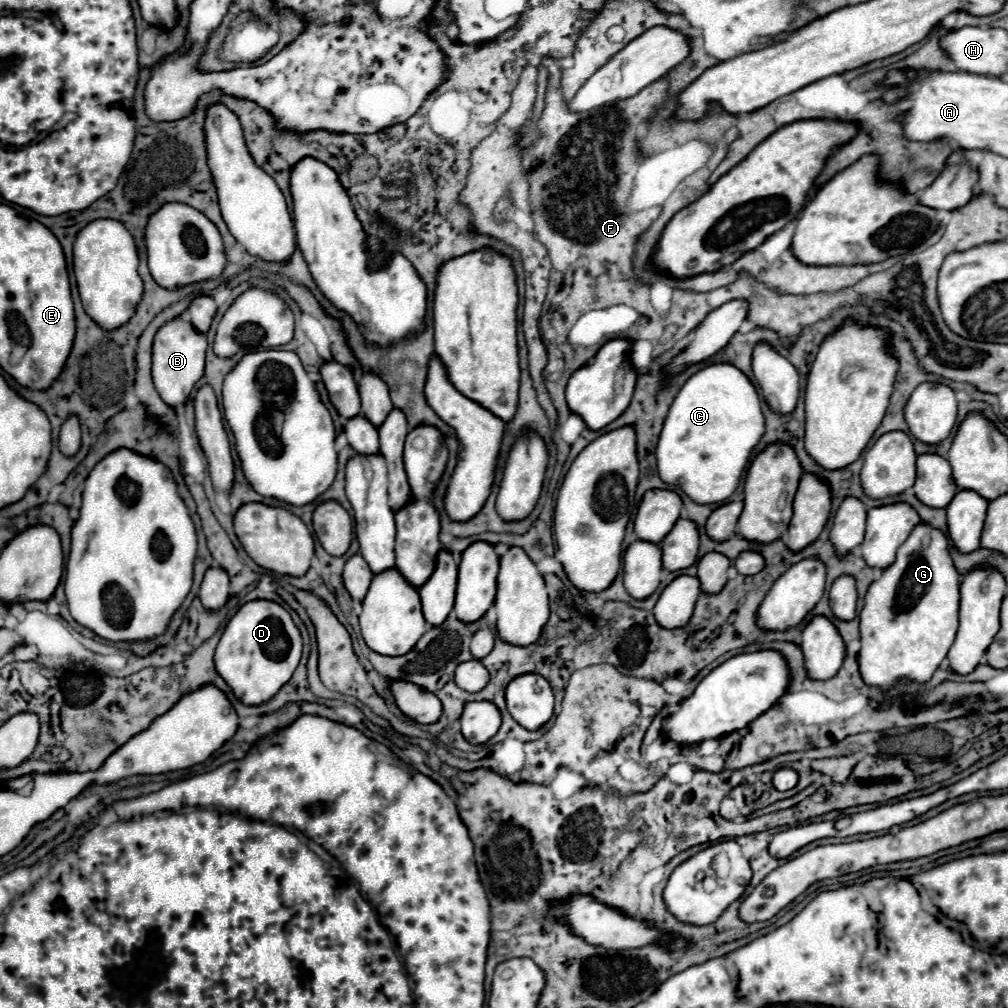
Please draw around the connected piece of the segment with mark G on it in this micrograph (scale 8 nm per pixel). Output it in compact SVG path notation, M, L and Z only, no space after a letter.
M918 523L910 537L898 547L896 561L886 567L872 583L866 593L864 607L860 611L860 673L868 685L876 685L882 689L892 687L898 679L908 677L916 683L924 683L932 677L932 673L944 661L948 649L954 643L958 629L958 607L960 607L960 573L954 567L954 561L948 551L948 539L936 527L928 527L928 523Z

